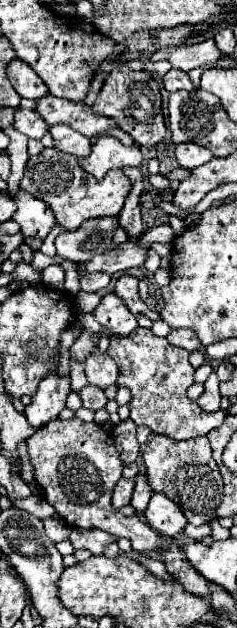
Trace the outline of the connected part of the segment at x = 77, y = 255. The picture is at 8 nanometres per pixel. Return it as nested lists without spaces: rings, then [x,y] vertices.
[[[95,218],[83,222],[77,230],[63,230],[55,238],[57,256],[71,262],[87,262],[95,254],[103,254],[113,240],[113,230],[119,226],[117,218]]]

